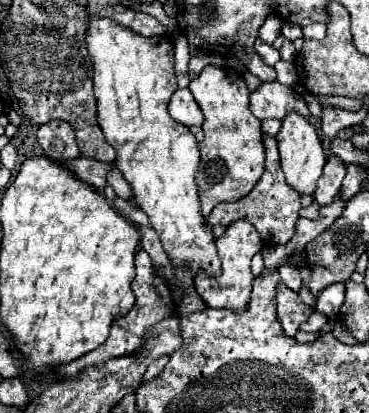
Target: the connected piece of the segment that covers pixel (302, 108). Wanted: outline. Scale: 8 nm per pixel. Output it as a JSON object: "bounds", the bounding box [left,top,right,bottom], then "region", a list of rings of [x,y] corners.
{"bounds":[250,81,310,119],"region":[[[278,81],[262,83],[250,93],[250,111],[258,119],[282,119],[286,111],[298,111],[304,117],[310,115],[306,101],[300,95],[294,97],[294,91]]]}

